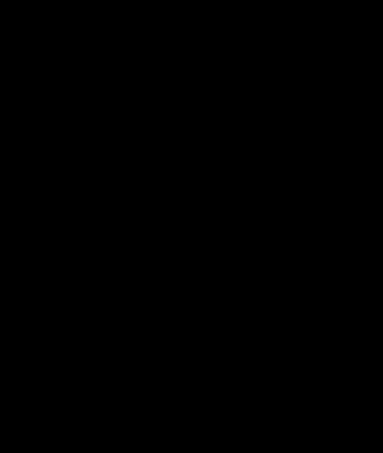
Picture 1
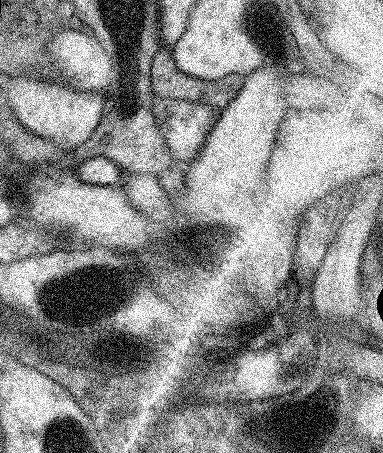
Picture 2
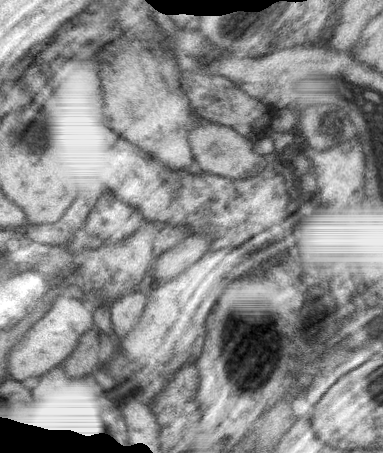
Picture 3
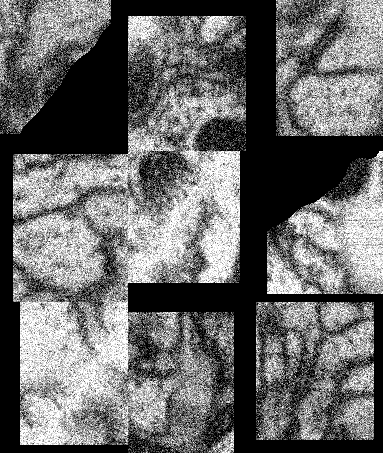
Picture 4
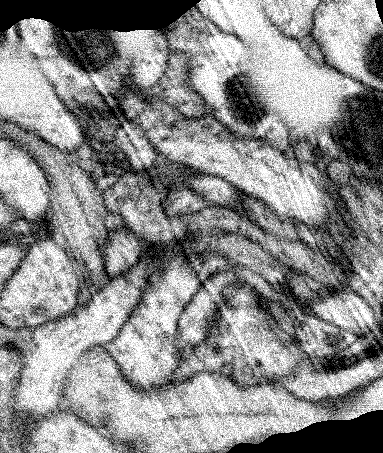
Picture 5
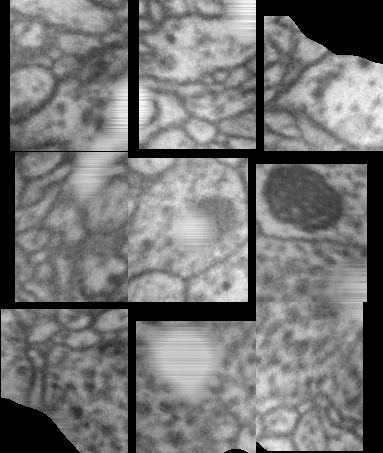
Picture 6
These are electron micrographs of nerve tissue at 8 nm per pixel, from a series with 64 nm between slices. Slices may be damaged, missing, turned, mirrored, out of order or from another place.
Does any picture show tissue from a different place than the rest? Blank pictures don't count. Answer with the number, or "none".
6

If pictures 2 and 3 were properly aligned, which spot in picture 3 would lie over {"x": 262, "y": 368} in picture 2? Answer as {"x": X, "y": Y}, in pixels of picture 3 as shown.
{"x": 334, "y": 175}

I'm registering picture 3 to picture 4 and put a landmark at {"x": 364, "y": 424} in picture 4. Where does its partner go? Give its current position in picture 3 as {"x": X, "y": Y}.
{"x": 226, "y": 143}

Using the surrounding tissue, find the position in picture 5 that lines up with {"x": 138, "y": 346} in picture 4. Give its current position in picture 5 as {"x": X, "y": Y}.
{"x": 295, "y": 259}

